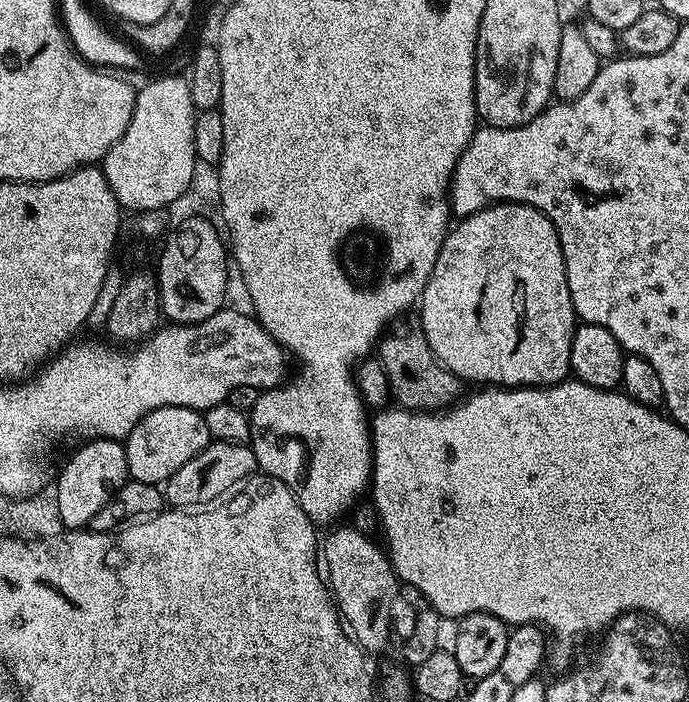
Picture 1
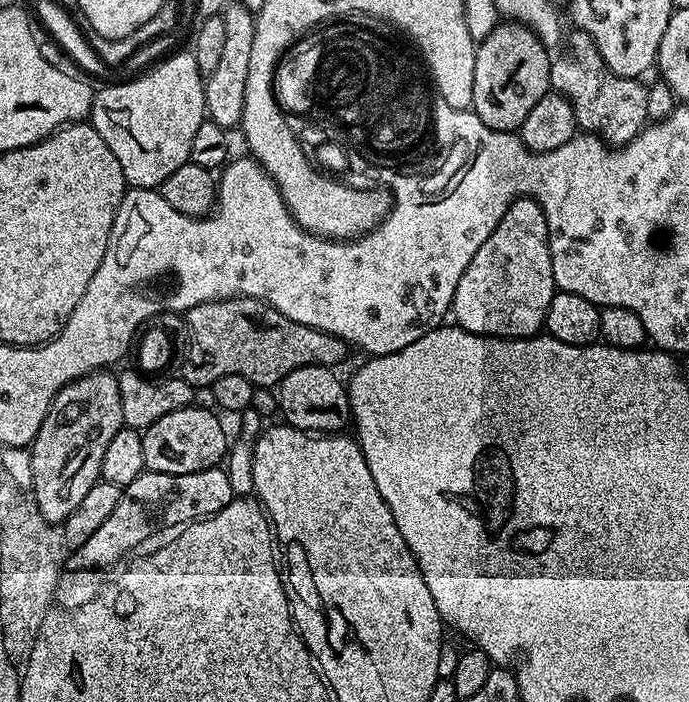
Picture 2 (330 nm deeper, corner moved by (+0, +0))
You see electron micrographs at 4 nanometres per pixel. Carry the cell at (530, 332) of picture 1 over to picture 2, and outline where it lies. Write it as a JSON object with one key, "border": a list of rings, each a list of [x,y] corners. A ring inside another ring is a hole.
{"border":[[[521,198],[504,211],[498,226],[478,246],[470,266],[458,278],[450,316],[472,336],[503,336],[505,340],[523,340],[544,328],[550,302],[558,289],[548,245],[548,223],[536,200]]]}

